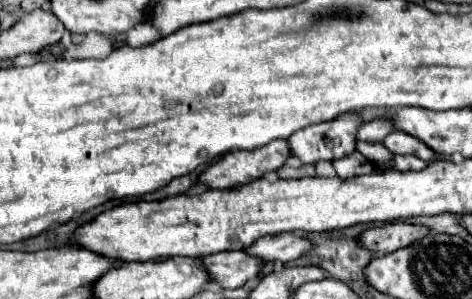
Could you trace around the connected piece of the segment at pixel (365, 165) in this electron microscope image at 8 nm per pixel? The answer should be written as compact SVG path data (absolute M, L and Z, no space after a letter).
M352 152L350 156L334 160L332 164L334 164L334 170L340 178L354 178L354 176L360 176L360 174L372 174L376 170L374 162L370 162L360 152Z

